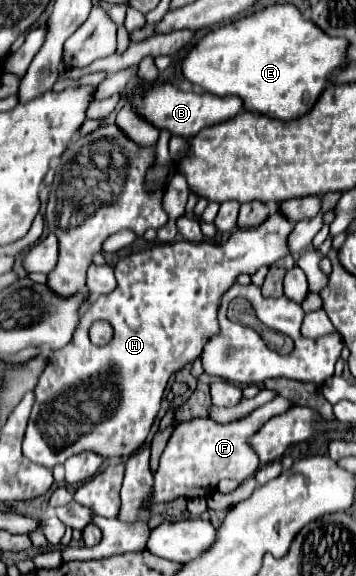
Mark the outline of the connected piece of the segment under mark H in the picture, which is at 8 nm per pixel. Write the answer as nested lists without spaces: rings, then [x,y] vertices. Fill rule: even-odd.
[[[274,212],[258,228],[234,232],[226,244],[176,240],[122,258],[114,266],[116,288],[90,306],[80,318],[72,340],[50,356],[40,374],[34,390],[36,402],[22,440],[22,454],[36,464],[54,468],[82,452],[94,452],[102,458],[128,458],[138,452],[160,410],[162,394],[172,372],[176,374],[192,364],[200,356],[206,338],[220,334],[216,310],[222,294],[236,284],[240,274],[252,276],[260,266],[270,266],[292,254],[288,248],[288,236],[293,228],[292,222]],[[94,320],[108,320],[114,326],[114,338],[110,344],[94,346],[90,342],[88,324]]]

